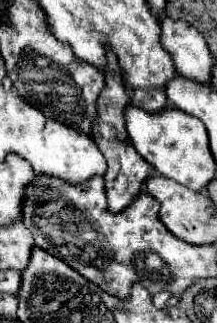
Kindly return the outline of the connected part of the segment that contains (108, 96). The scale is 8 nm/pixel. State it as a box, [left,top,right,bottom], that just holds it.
[93,49,153,213]

